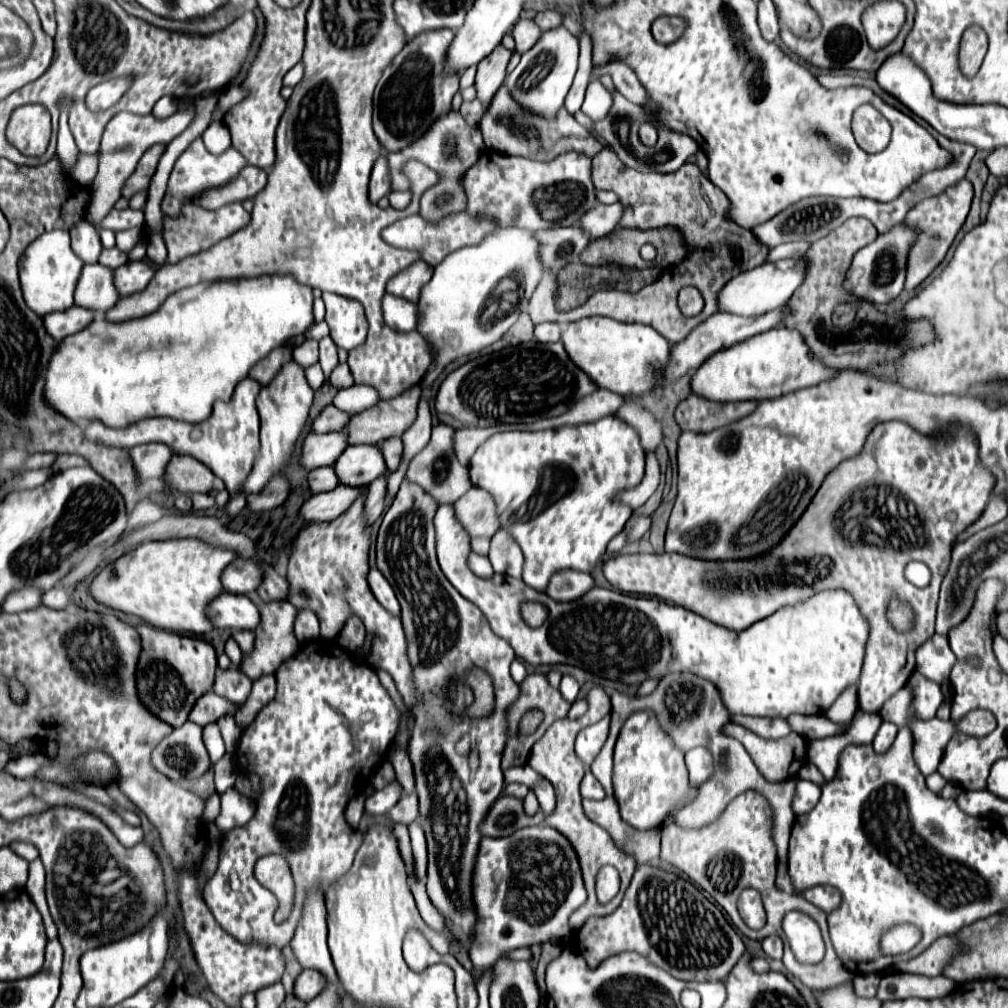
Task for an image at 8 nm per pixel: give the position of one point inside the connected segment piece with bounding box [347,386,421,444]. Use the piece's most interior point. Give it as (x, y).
(389, 418)

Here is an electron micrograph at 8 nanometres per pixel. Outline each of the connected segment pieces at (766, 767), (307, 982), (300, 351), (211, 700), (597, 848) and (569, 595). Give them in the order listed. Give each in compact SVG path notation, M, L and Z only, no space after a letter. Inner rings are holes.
M727 724L725 732L745 746L765 780L789 780L797 776L799 768L805 764L805 740L797 734L779 740L763 740L739 724Z
M303 970L301 976L299 976L297 982L295 982L295 994L297 994L297 998L301 998L301 1000L311 1000L311 998L315 998L325 986L327 986L327 982L325 982L325 976L323 976L321 972Z
M303 342L293 348L293 360L301 366L311 366L319 360L318 342Z
M207 692L195 702L195 706L189 714L189 720L199 726L207 726L211 722L217 722L225 714L235 714L237 708L239 708L239 704L233 704L227 698L217 696L215 692Z
M599 686L591 688L589 694L585 696L585 700L587 700L587 704L589 704L589 710L587 710L581 718L577 718L577 720L567 720L567 718L563 718L563 720L555 722L555 724L545 732L545 736L533 746L531 758L529 758L529 766L531 766L533 770L537 770L543 778L547 778L547 780L553 784L555 792L557 792L557 810L555 810L555 814L551 814L551 816L545 818L545 824L549 824L549 826L553 826L555 830L559 830L561 834L565 834L565 836L569 838L569 842L573 844L573 848L577 850L579 860L581 860L583 880L585 880L589 898L587 898L587 902L571 916L571 926L575 926L575 928L581 928L583 922L587 922L587 918L591 918L591 916L611 914L611 912L621 904L623 894L625 894L625 888L629 886L629 882L631 882L636 868L636 865L631 865L631 856L629 856L627 852L623 852L623 850L613 842L611 834L609 834L605 828L601 828L599 824L591 822L591 820L583 814L583 808L581 808L579 784L581 784L581 778L583 778L583 774L585 774L585 766L583 766L583 762L577 758L577 754L575 754L575 750L573 750L573 742L575 742L577 732L579 732L583 726L589 726L589 724L593 724L593 722L599 722L599 720L601 720L603 716L607 716L609 710L611 710L611 706L609 706L609 696L607 696L607 692L605 692L603 688L599 688ZM607 864L619 870L621 890L619 890L619 894L617 894L611 902L599 904L599 902L597 902L597 894L595 894L595 876L597 876L599 868L603 868L603 866L607 866Z
M559 570L553 574L545 594L549 594L557 602L571 602L587 594L595 586L591 574L575 572L575 570Z

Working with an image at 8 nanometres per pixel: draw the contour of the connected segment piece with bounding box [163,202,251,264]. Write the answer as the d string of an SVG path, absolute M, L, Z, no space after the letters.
M231 202L231 204L225 204L223 208L217 208L217 210L205 210L197 204L185 204L183 206L183 212L177 220L173 218L165 218L163 226L163 238L165 238L165 244L167 244L167 250L169 250L169 262L175 264L179 260L183 260L185 256L191 256L191 254L197 254L197 252L203 252L207 248L211 248L213 244L217 244L219 240L231 236L233 232L237 232L239 228L243 228L247 222L249 222L249 212L241 206L241 202Z

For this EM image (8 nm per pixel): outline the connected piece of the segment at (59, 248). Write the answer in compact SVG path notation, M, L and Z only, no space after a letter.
M53 230L43 236L39 236L33 244L27 248L19 262L19 278L25 302L31 310L35 310L39 316L47 316L57 310L67 310L75 304L73 294L79 282L83 270L83 260L75 256L75 252L69 246L69 232L65 230Z

